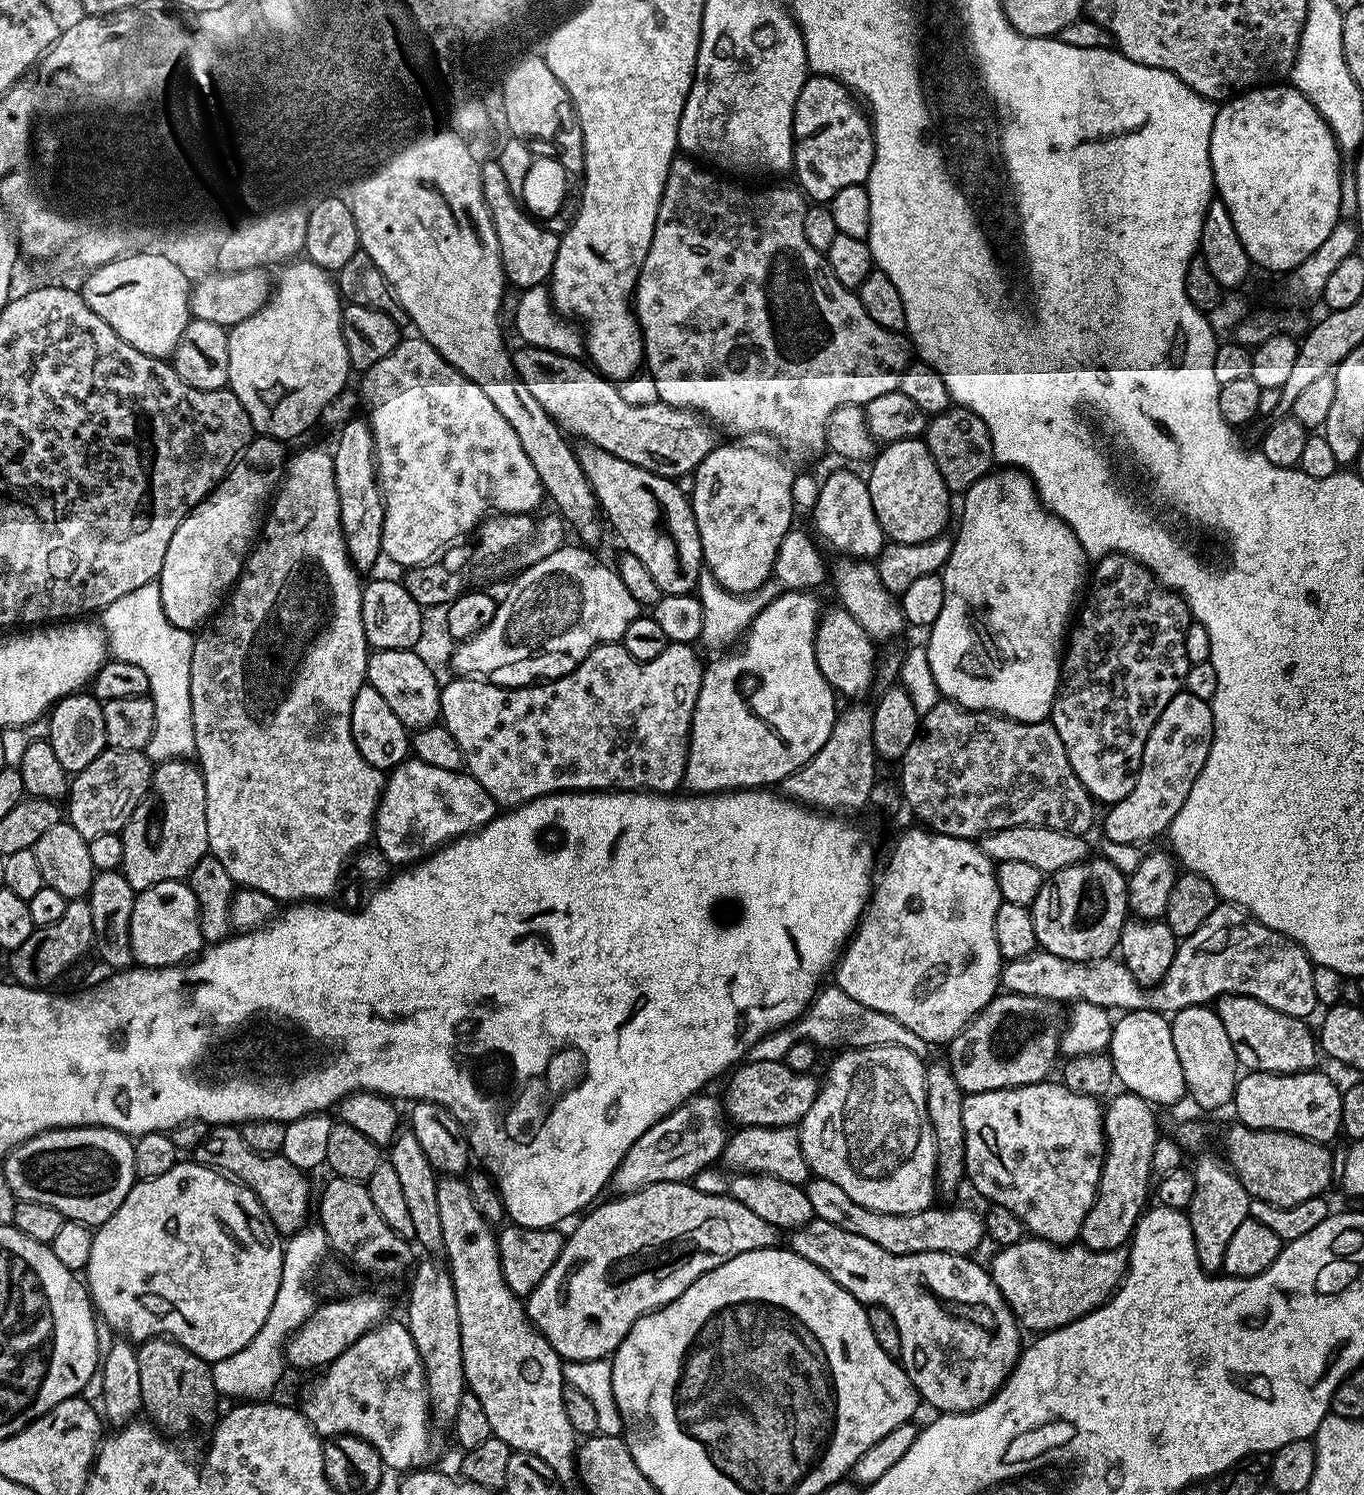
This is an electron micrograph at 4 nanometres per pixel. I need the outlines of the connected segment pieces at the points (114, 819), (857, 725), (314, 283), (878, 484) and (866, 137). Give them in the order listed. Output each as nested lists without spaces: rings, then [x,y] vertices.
[[[105,748],[86,770],[71,777],[66,797],[66,820],[87,841],[107,832],[123,833],[132,811],[149,795],[153,771],[153,761],[143,752]]]
[[[860,702],[853,704],[856,704],[853,708],[845,712],[843,709],[837,715],[834,730],[830,730],[830,738],[826,738],[826,746],[822,746],[806,766],[783,780],[783,795],[829,814],[849,814],[871,801],[872,788],[878,783],[878,757],[872,741],[872,708],[863,708]]]
[[[293,258],[279,265],[268,301],[250,318],[238,322],[228,334],[230,374],[228,387],[250,414],[253,429],[260,436],[289,442],[308,432],[324,407],[348,384],[350,365],[342,334],[342,297],[337,281],[307,258]]]
[[[923,439],[899,440],[893,444],[883,445],[871,461],[872,469],[866,472],[870,502],[874,506],[874,514],[882,526],[885,537],[893,544],[921,544],[941,535],[948,524],[948,487],[942,482],[942,474],[938,466],[934,466],[934,458]]]
[[[809,75],[796,99],[792,138],[794,173],[809,201],[830,202],[845,186],[867,181],[876,149],[872,126],[857,97],[834,78]]]

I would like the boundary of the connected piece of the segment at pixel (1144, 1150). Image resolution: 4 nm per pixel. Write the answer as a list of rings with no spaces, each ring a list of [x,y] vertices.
[[[1124,1090],[1121,1093],[1121,1096],[1113,1095],[1107,1101],[1109,1104],[1106,1104],[1104,1108],[1104,1165],[1096,1197],[1090,1206],[1090,1214],[1086,1214],[1078,1237],[1079,1243],[1095,1252],[1123,1248],[1131,1241],[1132,1231],[1136,1229],[1136,1223],[1146,1211],[1146,1205],[1149,1203],[1149,1201],[1147,1202],[1148,1196],[1150,1200],[1150,1185],[1154,1180],[1152,1159],[1154,1158],[1154,1146],[1158,1139],[1158,1131],[1156,1132],[1157,1109],[1140,1096],[1135,1096],[1133,1092]]]

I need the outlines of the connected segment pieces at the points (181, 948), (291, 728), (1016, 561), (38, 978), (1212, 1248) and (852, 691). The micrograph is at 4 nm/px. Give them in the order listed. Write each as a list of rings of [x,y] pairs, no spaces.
[[[187,881],[160,882],[137,893],[131,914],[131,950],[137,965],[148,968],[175,967],[195,957],[203,946],[200,907]]]
[[[300,448],[293,456],[291,453],[291,455],[287,457],[286,463],[282,469],[282,479],[279,481],[278,487],[275,489],[274,495],[270,501],[270,507],[266,513],[262,531],[252,551],[248,553],[248,558],[244,562],[244,569],[241,570],[240,577],[237,578],[235,584],[232,585],[226,599],[221,603],[218,611],[207,621],[206,627],[199,633],[201,636],[197,635],[195,637],[194,654],[190,662],[190,710],[194,714],[194,742],[196,743],[195,759],[198,761],[200,773],[203,774],[204,781],[206,782],[206,834],[208,835],[209,853],[216,856],[218,862],[222,862],[222,866],[226,866],[226,874],[230,874],[233,884],[239,886],[241,889],[253,888],[254,890],[262,891],[263,894],[273,896],[274,899],[279,902],[327,901],[329,899],[327,896],[335,894],[336,887],[340,884],[340,875],[343,874],[344,867],[346,867],[347,864],[349,867],[350,861],[355,857],[357,852],[369,847],[370,841],[374,836],[374,829],[376,827],[376,808],[380,805],[380,796],[384,792],[386,776],[381,769],[370,766],[370,762],[366,762],[366,758],[362,758],[362,754],[354,742],[354,734],[350,726],[354,698],[358,698],[358,690],[365,687],[368,679],[368,658],[370,649],[368,647],[366,632],[362,626],[363,593],[361,573],[356,571],[352,559],[348,557],[348,547],[344,541],[344,531],[342,530],[342,522],[340,521],[338,486],[334,482],[332,452],[324,448]]]
[[[1011,466],[993,470],[978,482],[974,482],[974,486],[970,486],[967,492],[963,493],[962,500],[964,500],[964,509],[960,512],[960,529],[954,532],[952,553],[942,569],[946,602],[942,602],[942,614],[938,614],[938,618],[927,633],[929,636],[926,647],[930,674],[934,674],[934,682],[938,686],[941,697],[945,700],[953,700],[963,708],[969,708],[975,712],[996,712],[999,716],[1008,716],[1020,724],[1034,726],[1051,717],[1052,703],[1060,685],[1060,666],[1066,651],[1066,637],[1070,632],[1070,621],[1081,603],[1082,593],[1086,588],[1090,560],[1085,556],[1078,538],[1070,531],[1067,524],[1062,523],[1057,516],[1051,515],[1048,509],[1040,503],[1040,498],[1036,495],[1027,472],[1019,471]]]
[[[87,899],[71,900],[66,912],[56,923],[39,925],[33,929],[30,938],[22,942],[22,946],[11,949],[12,976],[17,984],[25,984],[28,988],[39,989],[51,984],[62,971],[80,959],[95,943],[93,919]]]
[[[1204,1156],[1191,1169],[1194,1178],[1194,1198],[1188,1207],[1190,1230],[1194,1234],[1194,1250],[1198,1254],[1200,1267],[1209,1274],[1216,1274],[1224,1267],[1226,1246],[1234,1235],[1234,1230],[1249,1219],[1248,1205],[1250,1197],[1242,1182],[1232,1169],[1222,1163],[1221,1157]]]
[[[835,606],[821,615],[816,625],[816,661],[818,662],[818,670],[822,670],[822,678],[826,678],[826,682],[841,697],[856,696],[852,698],[864,698],[868,691],[872,688],[872,679],[875,681],[878,676],[878,659],[876,660],[877,645],[868,637],[866,630],[862,630],[862,626],[858,626],[858,622],[854,622],[854,618],[850,616],[848,611],[842,606]]]

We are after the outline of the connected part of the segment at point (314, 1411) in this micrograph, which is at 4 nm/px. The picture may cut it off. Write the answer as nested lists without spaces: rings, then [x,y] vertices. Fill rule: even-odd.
[[[392,1318],[385,1319],[360,1338],[338,1358],[319,1373],[321,1375],[304,1392],[302,1411],[312,1424],[312,1429],[321,1438],[333,1436],[360,1436],[378,1450],[380,1461],[385,1469],[392,1468],[399,1474],[409,1470],[420,1470],[428,1460],[428,1451],[432,1448],[432,1424],[428,1403],[428,1383],[424,1377],[422,1358],[414,1338],[410,1338],[407,1323],[400,1324]]]

